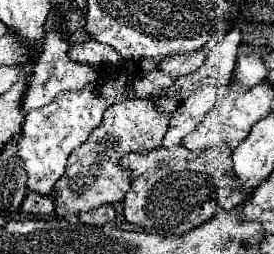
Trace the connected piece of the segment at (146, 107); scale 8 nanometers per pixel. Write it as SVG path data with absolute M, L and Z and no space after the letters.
M129 99L129 101L123 101L123 103L117 103L117 105L111 105L105 113L103 113L103 119L101 119L101 125L97 129L91 131L91 135L87 137L87 141L77 147L69 161L67 161L67 169L65 169L65 175L55 183L53 191L51 191L51 199L55 203L55 213L59 217L67 217L67 215L75 215L75 213L85 213L85 211L91 211L95 207L101 207L105 203L121 203L125 193L129 191L129 181L131 181L131 171L119 167L119 159L125 155L125 153L131 153L131 151L147 151L151 147L161 147L163 137L169 129L169 119L171 117L163 117L157 109L155 109L155 103L153 99Z

